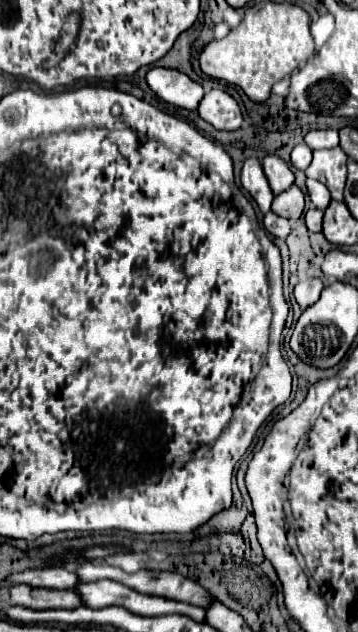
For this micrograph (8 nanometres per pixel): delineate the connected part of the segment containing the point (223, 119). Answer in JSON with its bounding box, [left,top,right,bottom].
[197,90,243,130]

